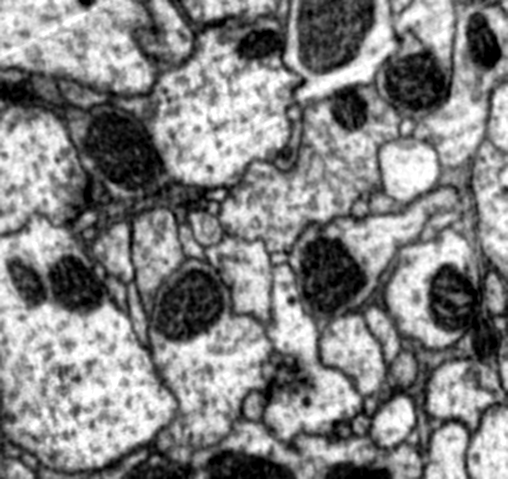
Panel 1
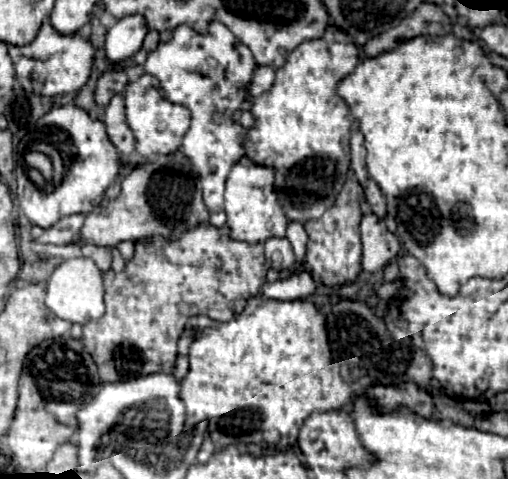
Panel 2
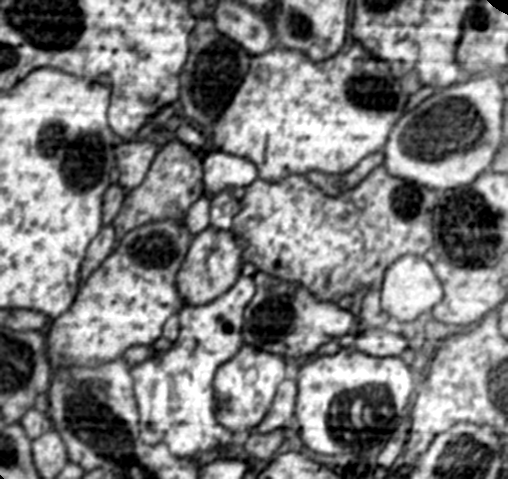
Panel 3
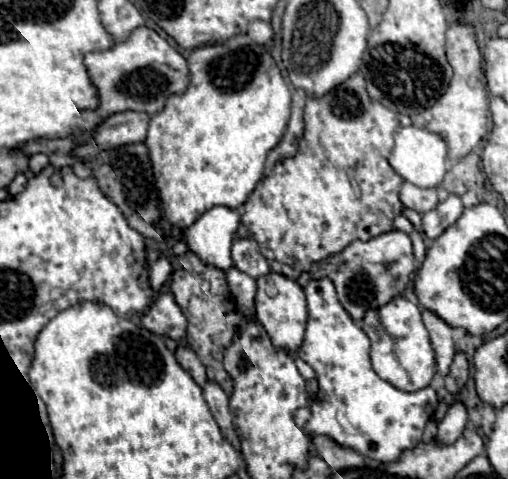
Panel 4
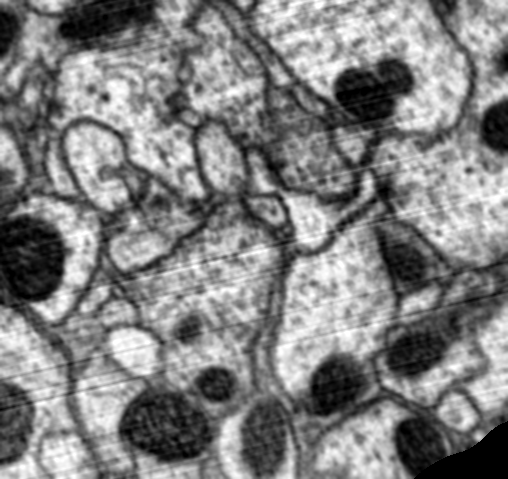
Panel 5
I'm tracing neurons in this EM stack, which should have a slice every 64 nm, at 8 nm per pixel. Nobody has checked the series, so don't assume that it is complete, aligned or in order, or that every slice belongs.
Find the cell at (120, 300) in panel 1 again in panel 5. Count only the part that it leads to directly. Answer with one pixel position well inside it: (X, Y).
(308, 100)

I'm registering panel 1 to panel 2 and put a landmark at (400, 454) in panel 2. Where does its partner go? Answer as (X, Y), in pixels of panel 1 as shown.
(89, 36)

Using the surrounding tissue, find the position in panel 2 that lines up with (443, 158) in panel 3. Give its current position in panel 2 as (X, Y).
(125, 416)

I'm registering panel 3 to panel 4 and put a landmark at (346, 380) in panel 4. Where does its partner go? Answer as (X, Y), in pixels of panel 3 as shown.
(184, 364)

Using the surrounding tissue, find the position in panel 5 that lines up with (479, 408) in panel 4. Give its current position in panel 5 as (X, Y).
(8, 125)

